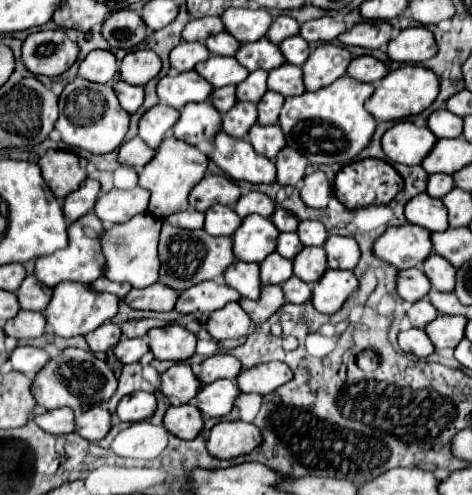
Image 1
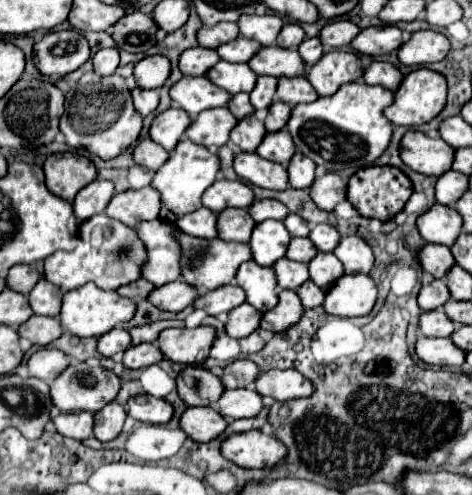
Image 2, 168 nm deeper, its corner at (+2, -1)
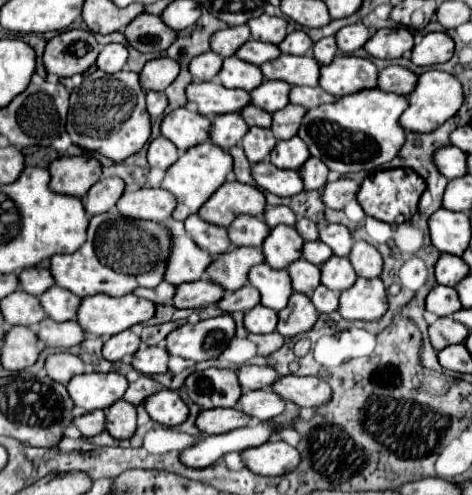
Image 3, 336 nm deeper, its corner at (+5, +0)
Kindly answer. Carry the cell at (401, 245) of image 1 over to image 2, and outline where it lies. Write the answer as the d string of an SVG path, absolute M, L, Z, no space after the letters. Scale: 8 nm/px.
M424 244L418 258L420 258L422 270L432 272L436 278L444 278L448 270L456 264L450 248L444 248L440 244Z

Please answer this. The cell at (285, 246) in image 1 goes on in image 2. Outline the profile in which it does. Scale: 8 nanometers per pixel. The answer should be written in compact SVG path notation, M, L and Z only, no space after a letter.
M294 238L288 246L286 258L296 260L296 262L310 262L316 254L318 250L314 248L314 242L310 238Z

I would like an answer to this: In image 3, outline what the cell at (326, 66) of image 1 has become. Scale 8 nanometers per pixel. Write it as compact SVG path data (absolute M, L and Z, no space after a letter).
M337 55L333 63L321 65L319 87L335 97L343 97L367 87L377 87L377 67L371 59Z

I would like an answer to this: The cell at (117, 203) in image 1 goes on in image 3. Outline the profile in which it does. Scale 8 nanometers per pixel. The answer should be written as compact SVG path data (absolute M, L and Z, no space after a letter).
M137 189L125 191L117 201L121 215L129 219L165 221L175 209L175 197L165 189Z

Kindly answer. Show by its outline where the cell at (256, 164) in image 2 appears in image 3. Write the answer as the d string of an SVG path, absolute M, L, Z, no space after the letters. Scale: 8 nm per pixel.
M269 161L253 163L251 165L251 175L257 183L257 187L279 195L279 197L291 197L303 191L303 181L297 171L281 171Z

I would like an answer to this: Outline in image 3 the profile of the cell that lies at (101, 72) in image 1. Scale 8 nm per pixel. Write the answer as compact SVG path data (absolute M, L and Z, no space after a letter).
M109 43L101 49L95 65L105 73L117 73L127 63L127 49L117 43Z

